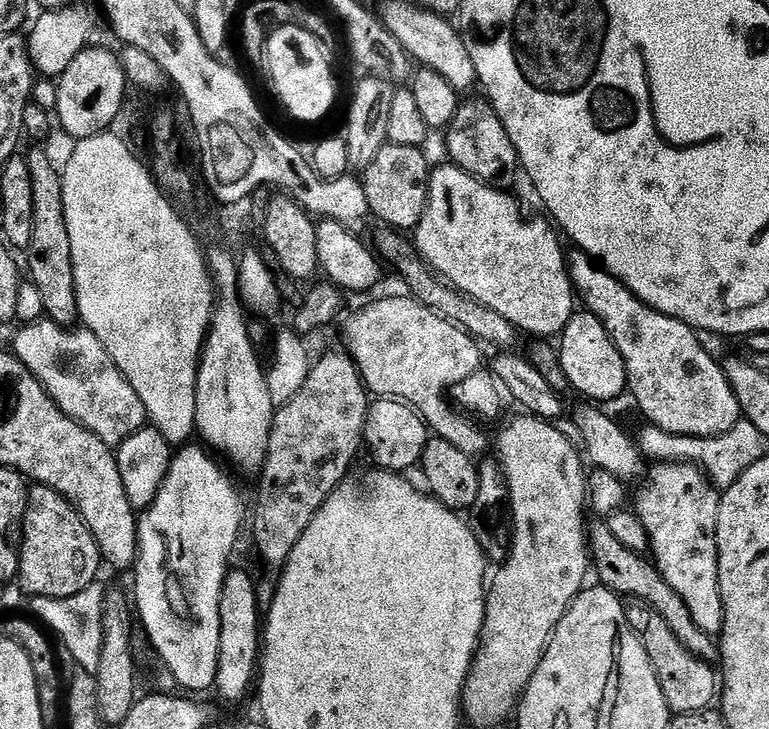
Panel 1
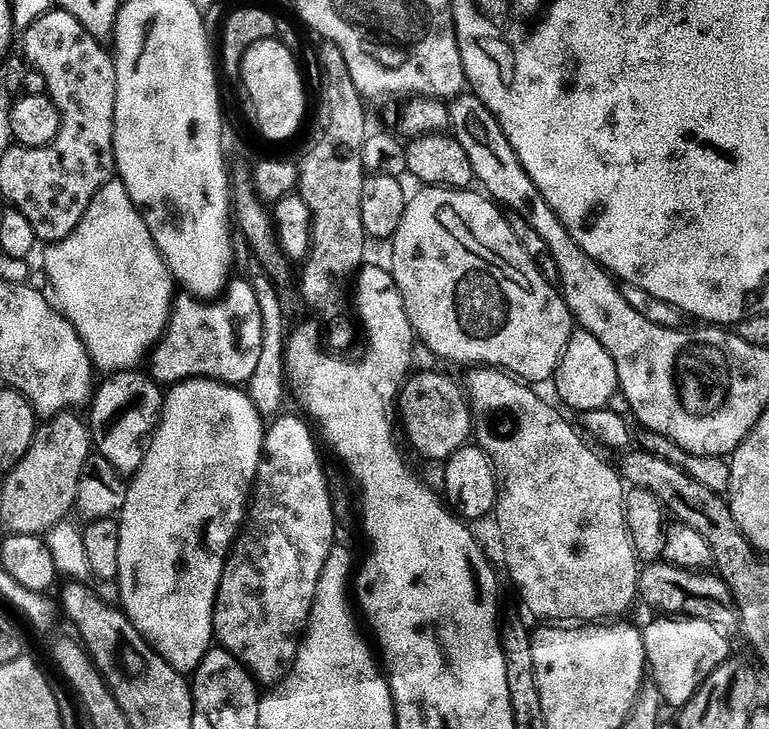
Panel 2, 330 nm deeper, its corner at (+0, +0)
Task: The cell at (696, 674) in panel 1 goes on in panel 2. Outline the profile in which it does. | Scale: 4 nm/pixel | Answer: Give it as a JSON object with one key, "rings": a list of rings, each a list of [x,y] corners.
{"rings":[[[687,618],[656,619],[660,620],[652,620],[642,628],[650,676],[656,679],[654,688],[659,699],[680,710],[696,697],[697,690],[716,670],[728,663],[728,640],[719,632],[721,629],[710,622]]]}

